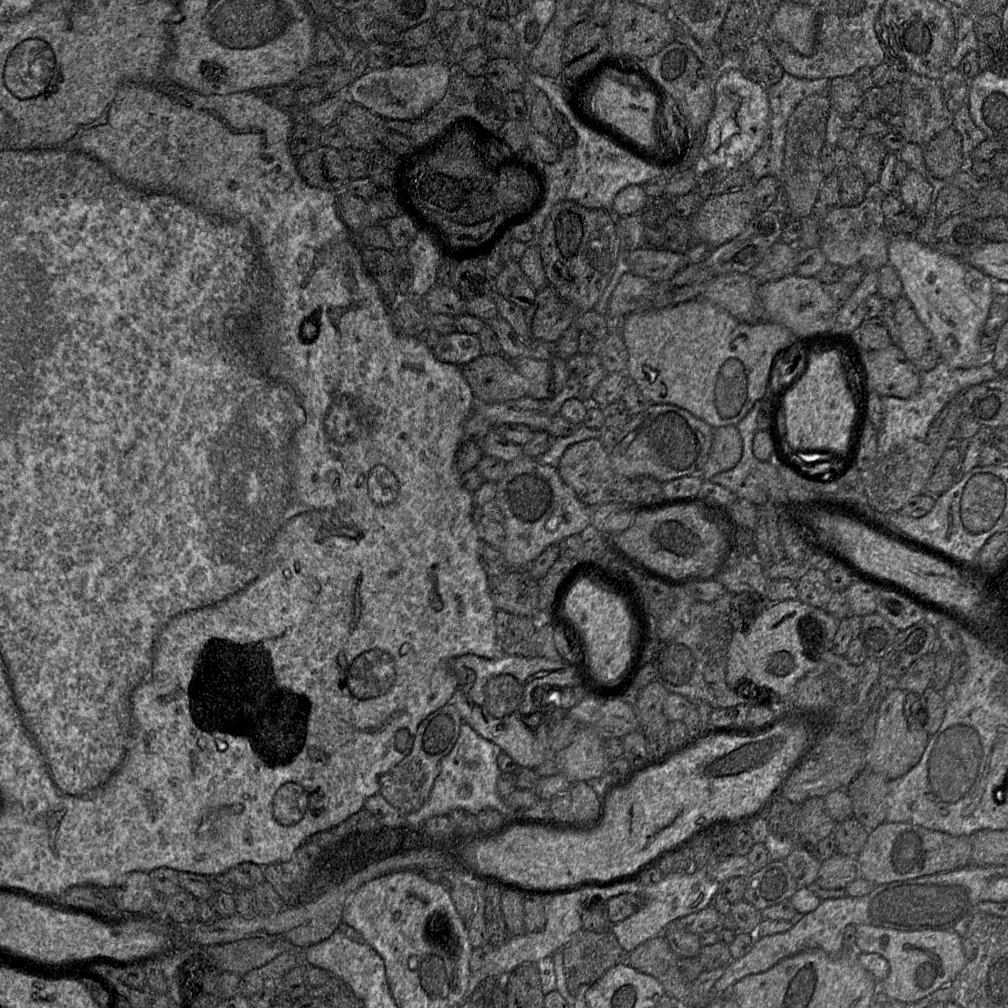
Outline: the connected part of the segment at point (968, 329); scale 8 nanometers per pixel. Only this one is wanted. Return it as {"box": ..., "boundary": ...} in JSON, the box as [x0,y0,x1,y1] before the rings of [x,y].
{"box":[888,234,996,368],"boundary":[[[889,234],[888,264],[896,270],[901,280],[903,296],[911,302],[919,319],[933,335],[941,360],[954,368],[976,367],[988,361],[982,348],[982,334],[996,293],[996,282],[991,277],[965,260],[956,259],[931,246],[921,244],[912,236]]]}

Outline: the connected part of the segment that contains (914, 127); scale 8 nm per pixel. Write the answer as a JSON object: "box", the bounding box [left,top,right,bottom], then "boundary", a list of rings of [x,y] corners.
{"box":[901,73,954,147],"boundary":[[[912,73],[901,83],[903,117],[902,136],[907,142],[915,143],[921,147],[927,145],[936,135],[951,127],[954,114],[949,111],[944,103],[941,81],[939,78],[930,78]]]}

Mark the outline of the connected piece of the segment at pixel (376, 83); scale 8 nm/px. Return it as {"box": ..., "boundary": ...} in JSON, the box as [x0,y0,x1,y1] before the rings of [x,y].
{"box":[345,62,449,121],"boundary":[[[426,62],[416,65],[389,65],[383,69],[367,69],[346,88],[345,95],[384,119],[414,121],[423,116],[445,95],[449,84],[449,63]]]}

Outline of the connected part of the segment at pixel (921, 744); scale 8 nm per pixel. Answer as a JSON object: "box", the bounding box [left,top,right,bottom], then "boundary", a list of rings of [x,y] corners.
{"box":[866,687,929,780],"boundary":[[[897,687],[884,697],[878,709],[875,735],[866,745],[867,767],[889,780],[899,778],[919,762],[929,736],[923,723],[923,713],[920,712],[919,696]]]}

